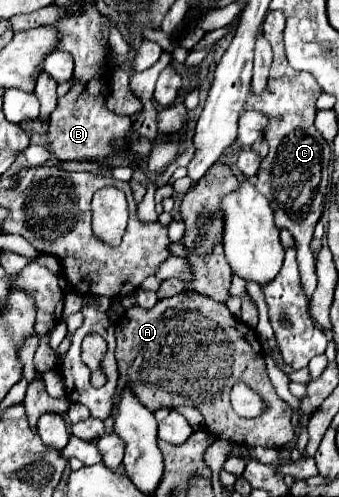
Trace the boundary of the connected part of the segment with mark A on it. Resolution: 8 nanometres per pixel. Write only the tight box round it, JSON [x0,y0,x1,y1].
[117,292,295,448]

